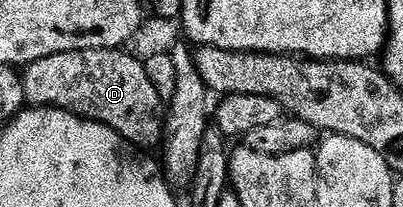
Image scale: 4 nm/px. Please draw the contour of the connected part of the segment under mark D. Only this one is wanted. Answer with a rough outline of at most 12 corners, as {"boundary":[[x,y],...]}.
{"boundary":[[67,51],[23,68],[24,102],[104,123],[144,153],[166,103],[144,59]]}

